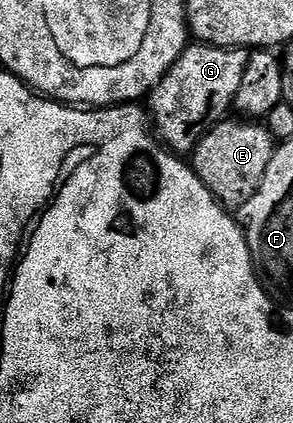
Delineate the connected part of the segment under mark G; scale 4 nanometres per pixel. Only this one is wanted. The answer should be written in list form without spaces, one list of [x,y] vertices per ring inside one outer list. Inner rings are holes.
[[[199,41],[185,47],[178,61],[174,61],[172,68],[162,77],[162,81],[158,81],[158,85],[146,99],[155,134],[162,140],[163,146],[173,153],[195,151],[198,141],[202,141],[209,129],[215,127],[233,110],[236,94],[242,85],[242,73],[246,73],[248,56],[247,50],[238,47],[209,47]]]

